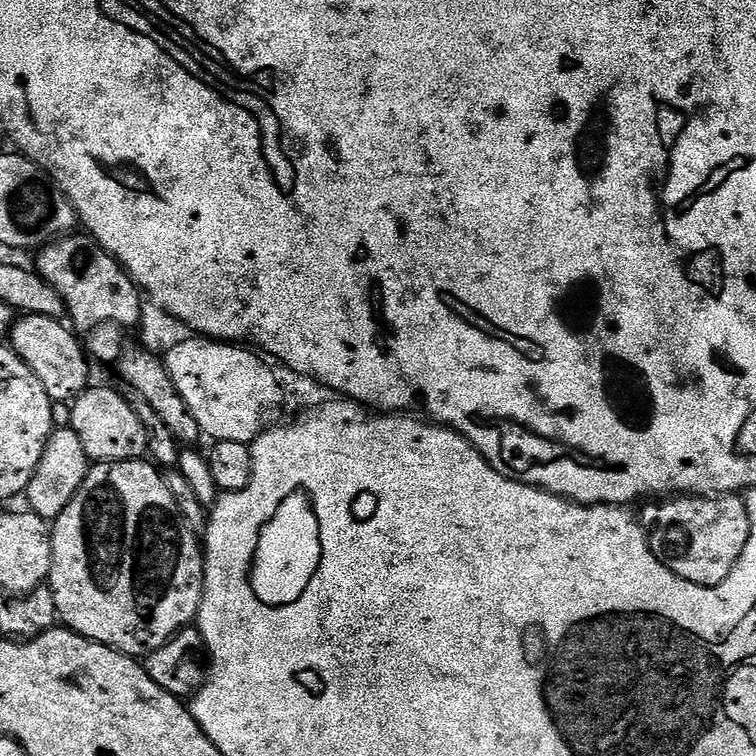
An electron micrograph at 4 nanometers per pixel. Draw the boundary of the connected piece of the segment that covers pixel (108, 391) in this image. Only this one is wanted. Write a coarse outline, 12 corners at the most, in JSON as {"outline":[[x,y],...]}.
{"outline":[[112,388],[71,401],[89,461],[147,453],[139,411]]}

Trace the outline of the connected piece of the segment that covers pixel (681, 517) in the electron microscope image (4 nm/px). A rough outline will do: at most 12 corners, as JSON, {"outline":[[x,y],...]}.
{"outline":[[677,495],[642,515],[678,578],[718,586],[750,538],[739,495]]}

